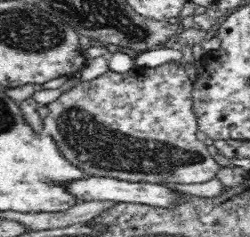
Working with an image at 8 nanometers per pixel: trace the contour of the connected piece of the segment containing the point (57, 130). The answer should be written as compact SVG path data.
M165 63L153 68L134 65L129 71L123 73L109 70L101 77L97 77L97 79L81 81L78 86L65 92L56 101L47 105L49 113L42 119L44 121L44 133L51 136L51 139L56 143L57 150L61 152L61 158L67 160L71 166L81 170L88 177L112 178L127 182L147 182L151 184L160 182L180 184L205 183L215 179L215 174L220 166L211 157L209 151L205 148L206 145L197 140L199 120L197 120L197 114L193 110L193 87L193 82L189 80L185 70L179 67L177 63Z

